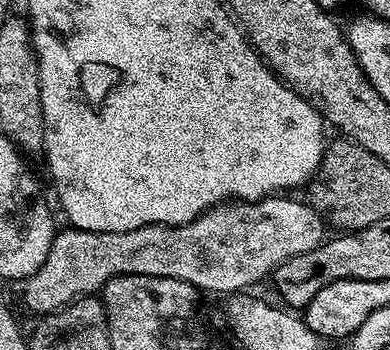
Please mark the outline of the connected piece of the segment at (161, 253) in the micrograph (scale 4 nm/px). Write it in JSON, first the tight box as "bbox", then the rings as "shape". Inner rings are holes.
{"bbox":[22,196,325,316],"shape":[[[268,196],[259,199],[258,202],[245,202],[242,200],[228,200],[220,202],[217,206],[212,206],[210,210],[206,210],[204,214],[198,214],[192,222],[186,222],[180,226],[142,226],[141,228],[133,228],[133,232],[89,232],[88,230],[77,230],[74,228],[60,229],[56,233],[53,244],[49,244],[49,256],[45,256],[45,264],[41,264],[41,268],[37,268],[37,272],[33,272],[30,278],[22,283],[23,286],[23,306],[27,310],[32,310],[35,316],[44,314],[52,314],[55,310],[59,310],[63,306],[75,301],[76,298],[94,295],[96,292],[102,291],[104,284],[111,278],[116,278],[122,274],[140,274],[141,276],[161,276],[162,278],[172,278],[173,280],[181,280],[193,284],[196,290],[206,292],[212,290],[215,294],[223,294],[222,296],[230,296],[236,292],[246,291],[251,288],[254,282],[259,282],[263,277],[274,275],[275,270],[283,262],[288,262],[293,256],[309,252],[313,248],[317,248],[325,240],[323,234],[323,222],[319,219],[320,211],[314,205],[302,206],[299,202],[294,202],[291,196]]]}

